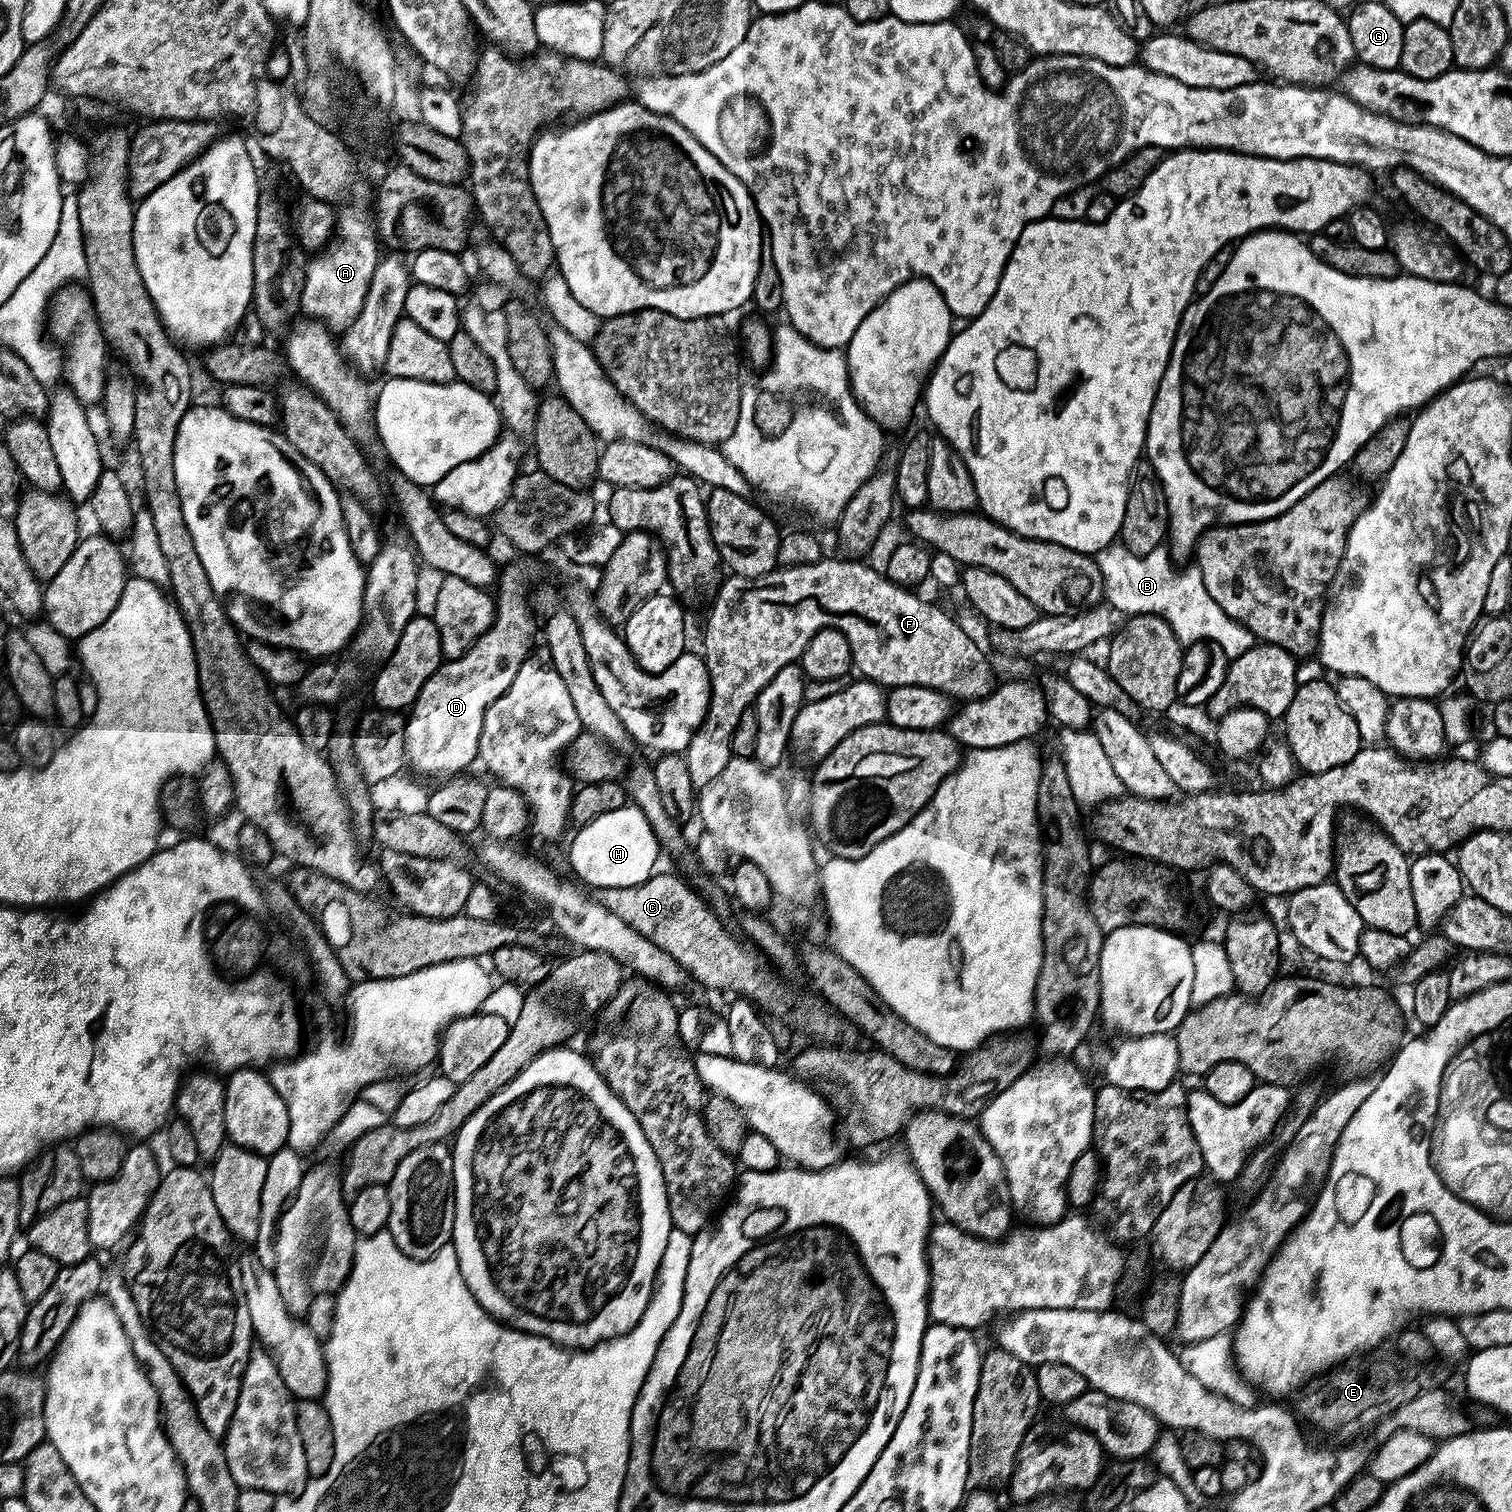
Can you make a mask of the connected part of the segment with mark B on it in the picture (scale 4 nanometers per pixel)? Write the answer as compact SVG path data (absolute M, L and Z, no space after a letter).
M1109 546L1100 551L1094 563L1102 588L1104 584L1104 596L1113 600L1108 602L1114 605L1115 611L1128 611L1129 617L1145 614L1162 617L1184 646L1207 642L1219 646L1230 658L1246 654L1254 643L1250 630L1234 622L1234 618L1230 618L1230 614L1226 614L1222 606L1210 598L1206 582L1202 582L1202 574L1195 566L1175 572L1168 565L1169 553L1165 552L1157 550L1145 556L1135 556L1122 546Z

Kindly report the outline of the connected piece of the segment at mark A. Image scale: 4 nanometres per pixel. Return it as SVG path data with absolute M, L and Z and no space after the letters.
M350 204L337 213L332 241L310 261L304 274L300 302L311 319L325 323L333 333L343 333L356 320L380 259L375 225L365 208Z

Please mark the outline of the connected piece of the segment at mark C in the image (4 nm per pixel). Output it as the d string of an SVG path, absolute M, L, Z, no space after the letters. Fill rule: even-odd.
M662 872L653 873L651 878L639 883L638 886L597 888L594 897L598 903L619 916L636 932L653 938L661 953L671 959L676 954L676 948L692 946L692 924L696 924L700 912L706 912L710 904L680 877Z

